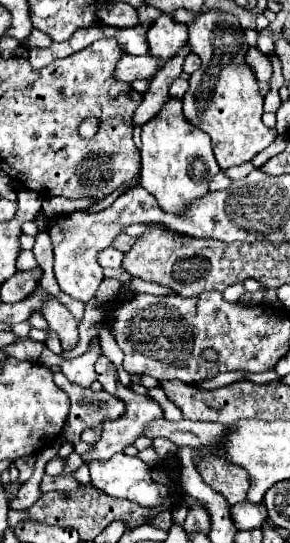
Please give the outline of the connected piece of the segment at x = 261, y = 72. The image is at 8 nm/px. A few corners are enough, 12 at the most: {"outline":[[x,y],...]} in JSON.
{"outline":[[249,49],[245,59],[261,83],[267,85],[273,65],[259,49]]}

